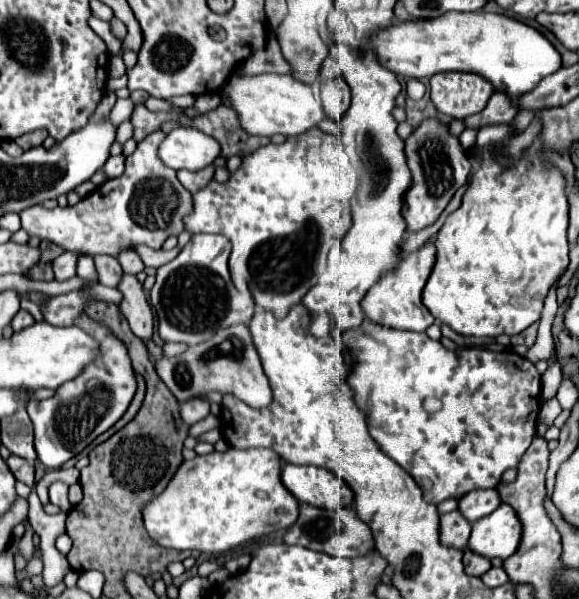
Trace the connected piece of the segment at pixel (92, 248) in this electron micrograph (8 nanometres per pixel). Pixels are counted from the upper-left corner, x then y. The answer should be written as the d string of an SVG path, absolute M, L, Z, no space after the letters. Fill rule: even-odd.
M151 133L133 155L125 161L125 173L117 179L107 179L91 195L83 197L73 207L45 209L43 205L27 207L19 213L21 227L29 235L47 239L65 251L83 255L111 255L117 257L121 251L147 245L161 249L169 235L183 231L183 217L191 211L191 193L177 181L175 171L165 167L157 157L157 147L165 133ZM141 215L141 223L139 217Z

